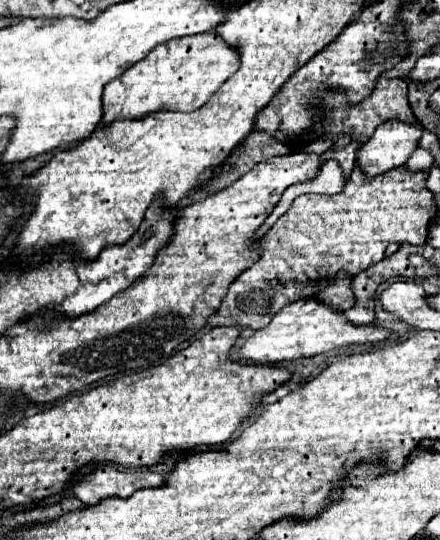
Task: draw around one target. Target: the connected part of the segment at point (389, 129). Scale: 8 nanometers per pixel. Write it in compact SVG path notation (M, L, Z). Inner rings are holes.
M399 121L379 125L373 137L357 151L357 167L365 177L375 177L393 167L401 167L417 149L421 131L421 125L405 125Z

